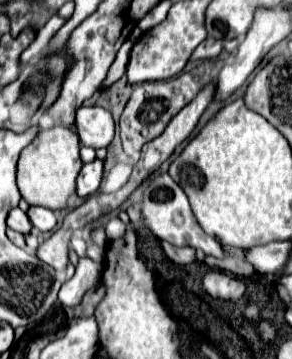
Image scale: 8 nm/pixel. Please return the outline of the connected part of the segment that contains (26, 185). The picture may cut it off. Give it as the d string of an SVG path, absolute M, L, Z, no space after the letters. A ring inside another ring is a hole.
M63 125L39 131L39 135L21 151L17 163L17 187L21 191L21 197L29 205L41 205L51 211L65 209L69 197L77 193L77 177L83 169L79 149L81 143L77 133L65 129Z

